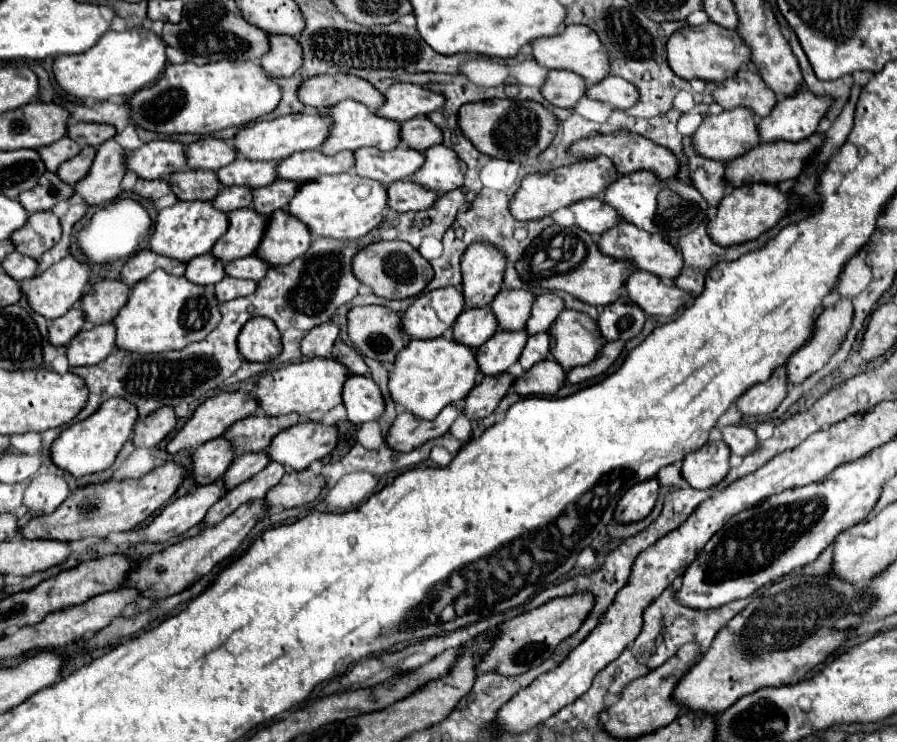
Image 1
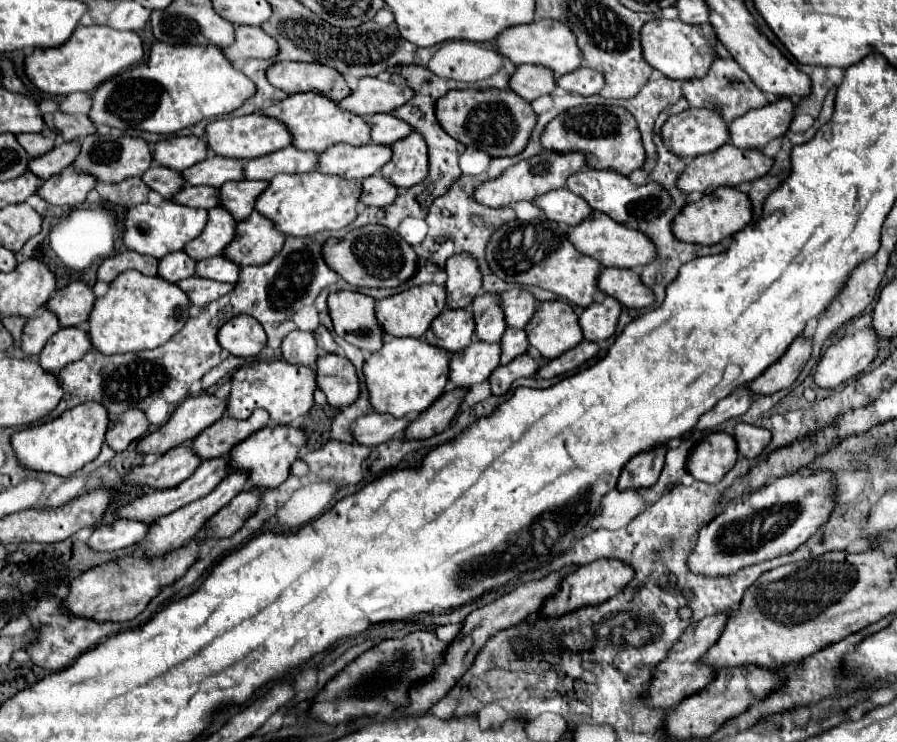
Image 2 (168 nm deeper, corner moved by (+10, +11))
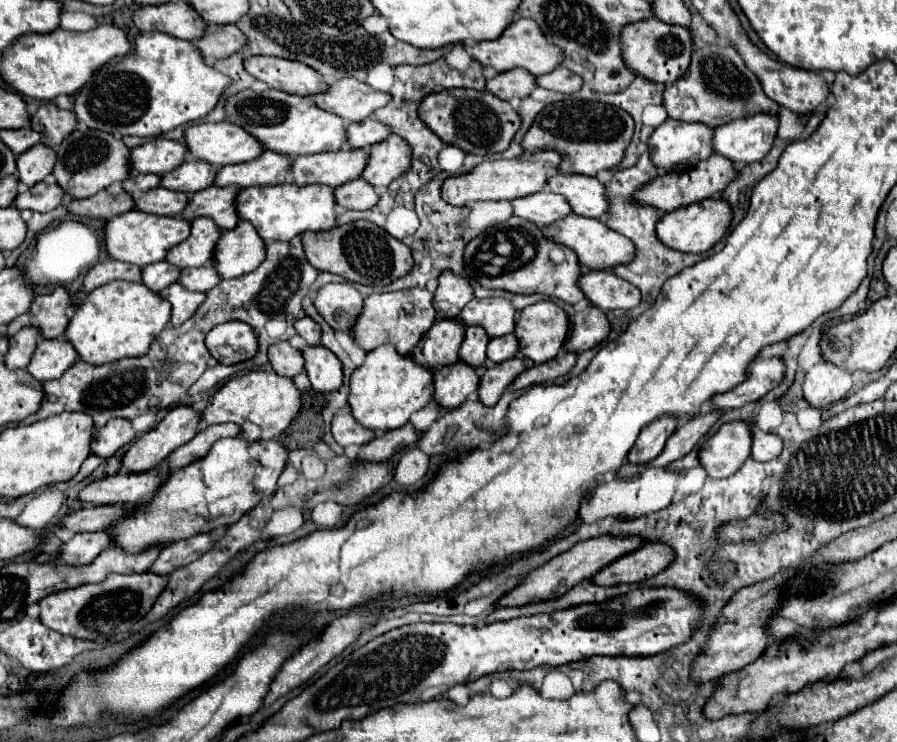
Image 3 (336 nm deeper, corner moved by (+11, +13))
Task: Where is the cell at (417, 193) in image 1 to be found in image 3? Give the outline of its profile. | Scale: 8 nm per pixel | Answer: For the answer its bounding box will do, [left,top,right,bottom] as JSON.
[336,179,378,209]

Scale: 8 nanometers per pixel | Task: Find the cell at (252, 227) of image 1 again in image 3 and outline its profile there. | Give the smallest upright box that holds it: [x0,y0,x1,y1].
[166,219,222,269]

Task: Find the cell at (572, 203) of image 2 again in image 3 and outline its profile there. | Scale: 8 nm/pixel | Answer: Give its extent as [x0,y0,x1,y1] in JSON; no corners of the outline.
[512,191,572,227]

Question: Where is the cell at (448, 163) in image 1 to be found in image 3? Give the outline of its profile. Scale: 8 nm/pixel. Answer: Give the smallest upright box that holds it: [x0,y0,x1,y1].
[362,135,412,187]

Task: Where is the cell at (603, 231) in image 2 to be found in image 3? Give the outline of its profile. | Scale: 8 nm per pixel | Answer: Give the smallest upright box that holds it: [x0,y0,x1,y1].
[542,213,634,269]

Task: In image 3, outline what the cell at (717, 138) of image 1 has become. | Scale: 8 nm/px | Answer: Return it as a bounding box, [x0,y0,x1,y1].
[648,119,712,171]

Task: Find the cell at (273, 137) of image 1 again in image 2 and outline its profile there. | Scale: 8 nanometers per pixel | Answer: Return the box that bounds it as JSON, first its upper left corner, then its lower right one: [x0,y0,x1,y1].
[205,113,289,161]

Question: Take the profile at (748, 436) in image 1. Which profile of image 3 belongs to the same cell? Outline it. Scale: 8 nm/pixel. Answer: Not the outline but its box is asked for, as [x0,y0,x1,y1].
[752,427,782,461]

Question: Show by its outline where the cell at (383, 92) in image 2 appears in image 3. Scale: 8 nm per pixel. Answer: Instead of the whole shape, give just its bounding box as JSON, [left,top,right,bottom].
[314,79,390,121]

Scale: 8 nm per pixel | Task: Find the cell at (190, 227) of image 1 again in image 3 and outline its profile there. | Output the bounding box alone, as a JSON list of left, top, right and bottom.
[106,209,190,267]

